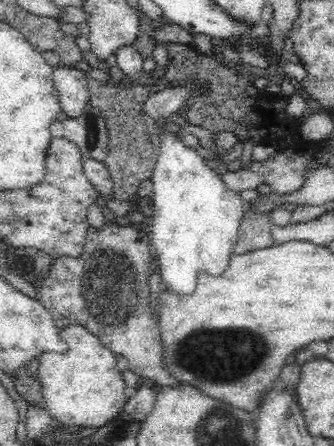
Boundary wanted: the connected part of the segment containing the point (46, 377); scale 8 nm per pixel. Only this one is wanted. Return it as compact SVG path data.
M72 324L59 329L59 335L67 344L67 350L64 353L46 352L38 357L37 376L42 384L46 411L55 423L72 429L100 428L118 415L126 403L124 378L116 368L116 355L81 325Z

